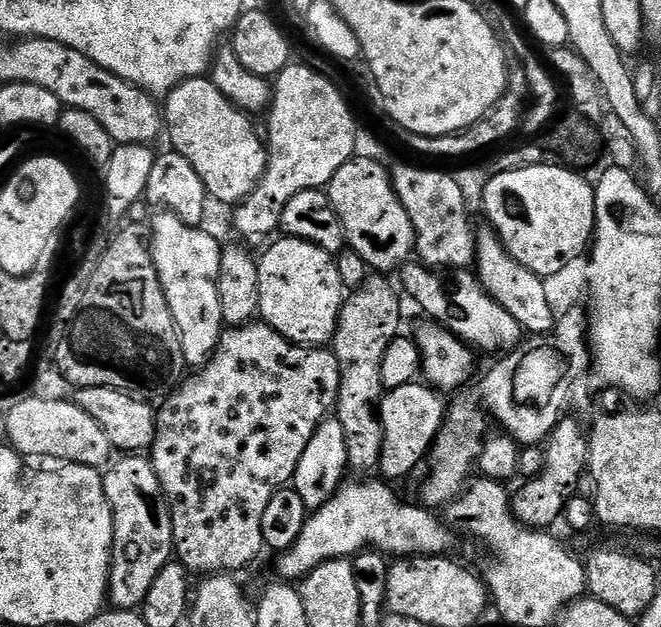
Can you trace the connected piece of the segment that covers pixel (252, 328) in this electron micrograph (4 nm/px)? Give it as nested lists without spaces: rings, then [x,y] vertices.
[[[253,322],[232,326],[220,336],[220,341],[208,363],[203,369],[189,375],[163,401],[164,404],[156,412],[156,437],[152,440],[150,459],[154,470],[158,474],[158,482],[162,482],[164,497],[168,500],[168,509],[172,511],[172,546],[174,556],[179,563],[196,574],[232,574],[235,568],[244,568],[260,551],[265,551],[266,545],[262,538],[262,514],[266,514],[266,502],[285,486],[291,485],[292,476],[298,466],[298,458],[302,458],[302,450],[314,438],[314,430],[323,420],[329,419],[330,413],[336,407],[336,396],[340,392],[340,367],[335,354],[324,346],[305,346],[292,344],[280,336],[263,322]]]

